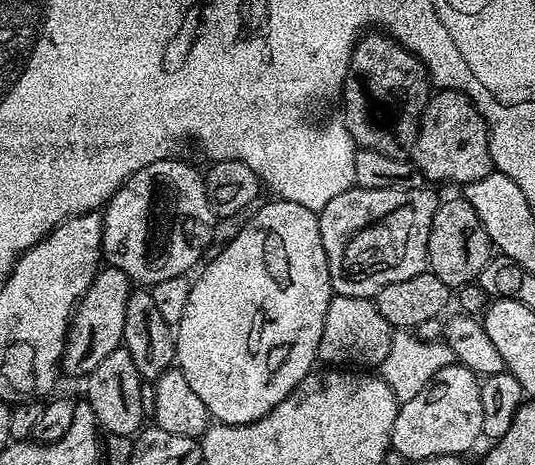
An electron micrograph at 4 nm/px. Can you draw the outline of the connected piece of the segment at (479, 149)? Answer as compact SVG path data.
M440 89L432 92L419 124L419 134L410 160L424 178L431 181L448 181L465 187L493 172L487 138L487 120L477 111L475 102L461 91Z

